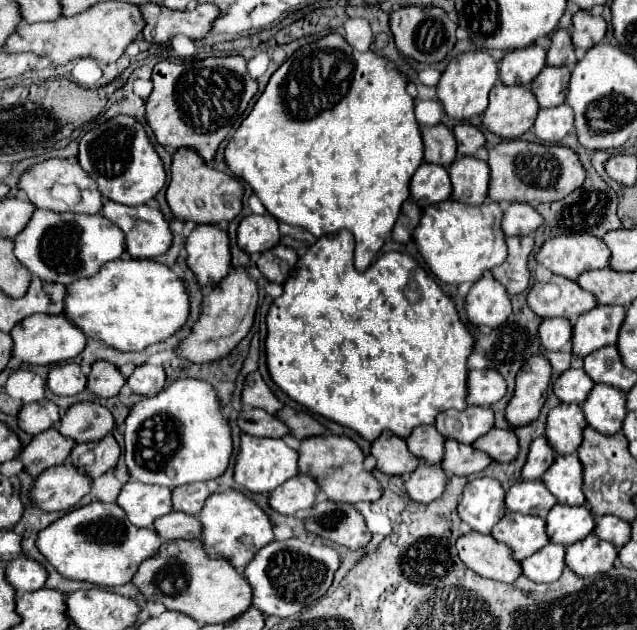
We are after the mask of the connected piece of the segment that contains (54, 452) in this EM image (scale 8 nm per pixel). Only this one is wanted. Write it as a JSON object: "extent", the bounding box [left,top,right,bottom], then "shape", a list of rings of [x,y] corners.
{"extent":[18,429,74,477],"shape":[[[48,429],[40,435],[36,435],[18,455],[18,459],[24,463],[24,471],[30,477],[40,475],[48,467],[62,465],[66,457],[70,455],[74,447],[74,441],[60,435],[56,429]]]}

